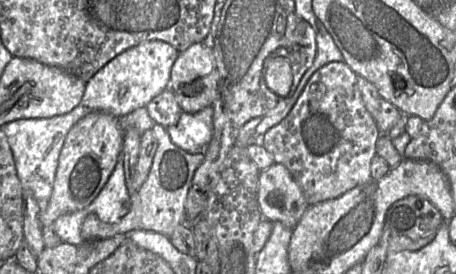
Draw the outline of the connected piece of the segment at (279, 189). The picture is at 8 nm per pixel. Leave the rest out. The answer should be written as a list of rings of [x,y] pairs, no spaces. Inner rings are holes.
[[[277,163],[259,172],[258,203],[263,219],[272,223],[281,222],[292,229],[296,227],[300,218],[309,207],[300,187],[288,169],[284,165]]]

